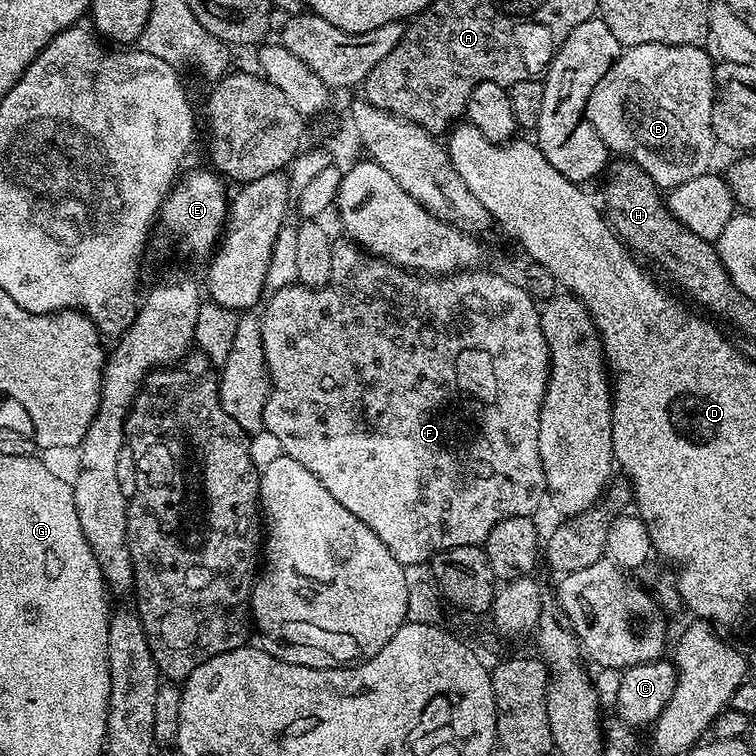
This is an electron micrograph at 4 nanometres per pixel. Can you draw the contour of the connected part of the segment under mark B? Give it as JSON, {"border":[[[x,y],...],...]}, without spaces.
{"border":[[[694,44],[625,47],[588,99],[587,123],[592,123],[591,131],[600,135],[609,153],[634,161],[664,190],[710,168],[716,69],[704,50]]]}

